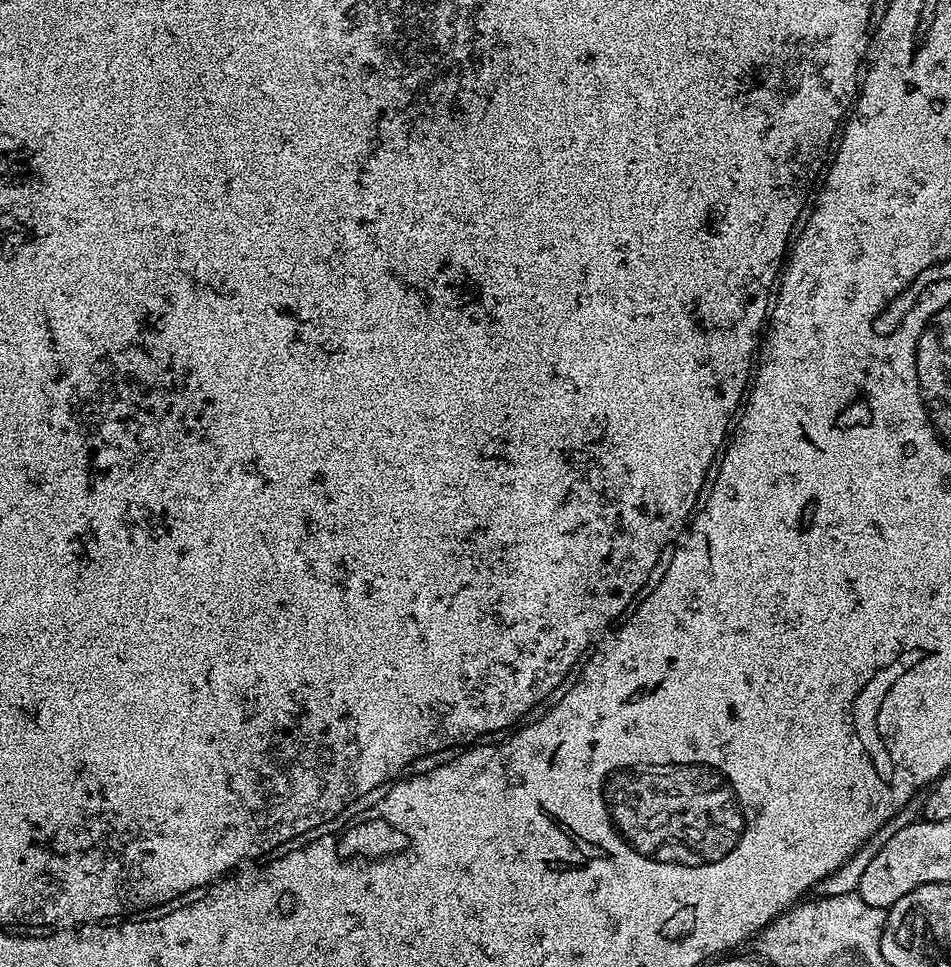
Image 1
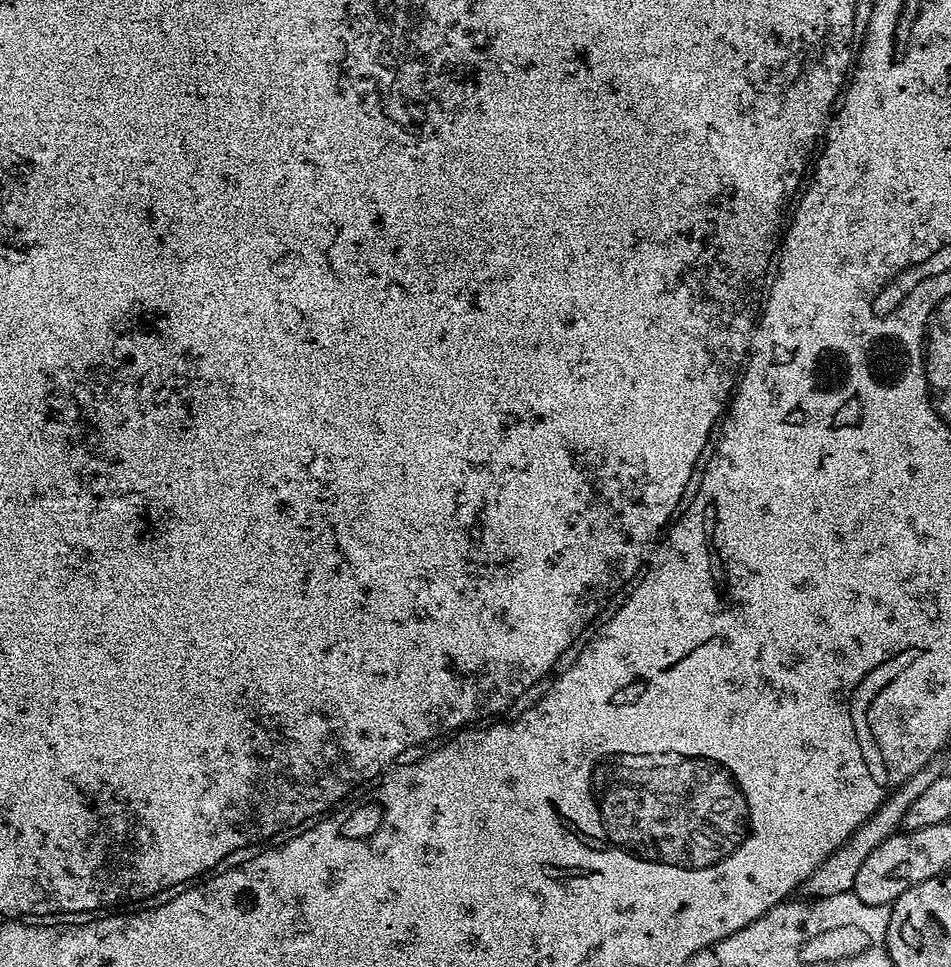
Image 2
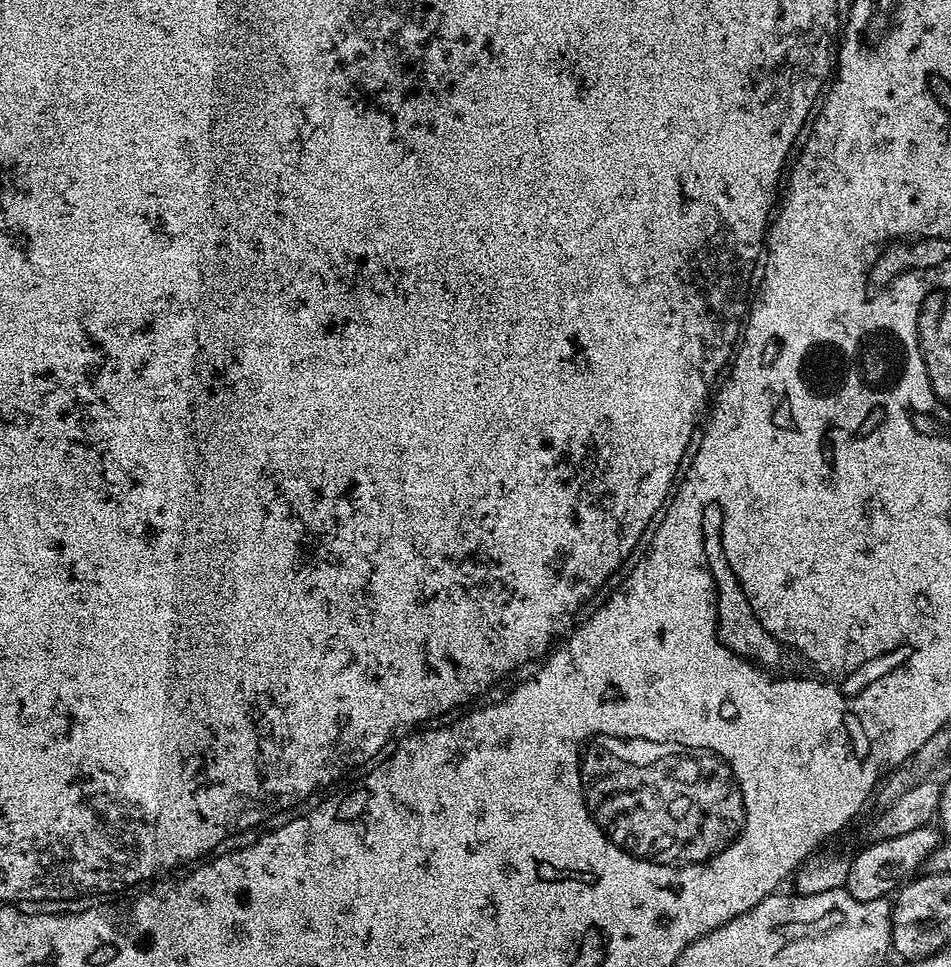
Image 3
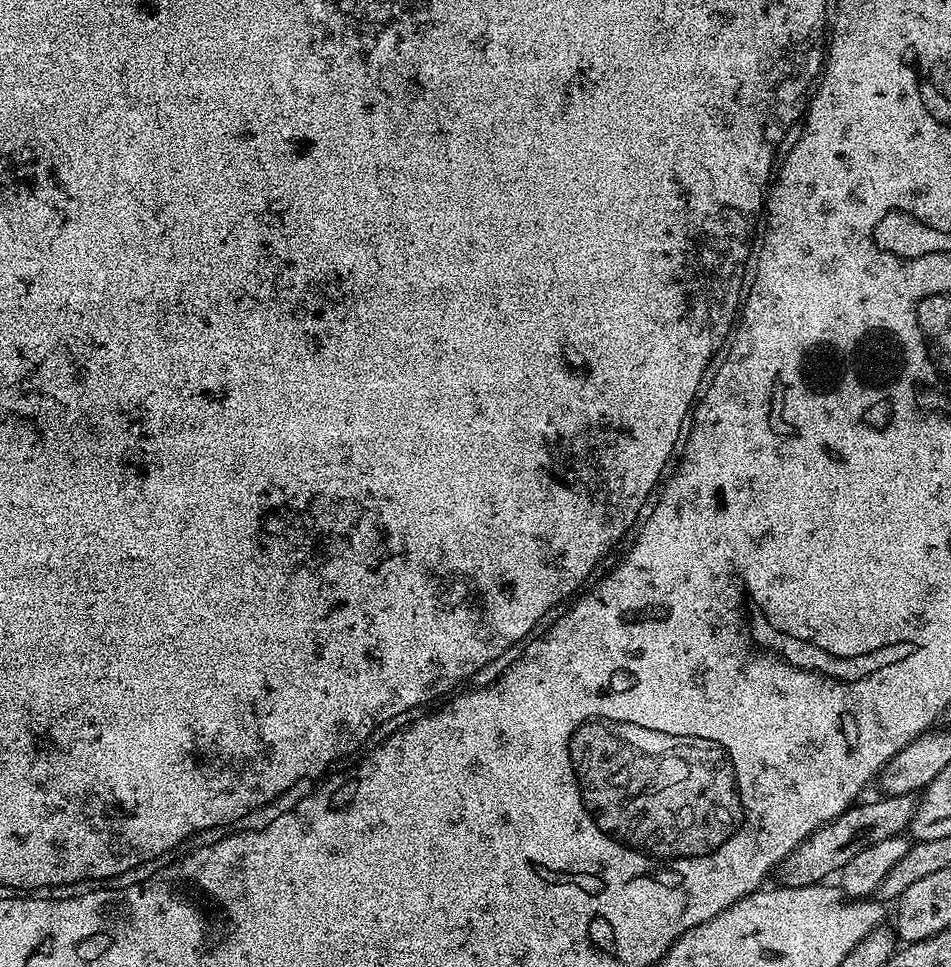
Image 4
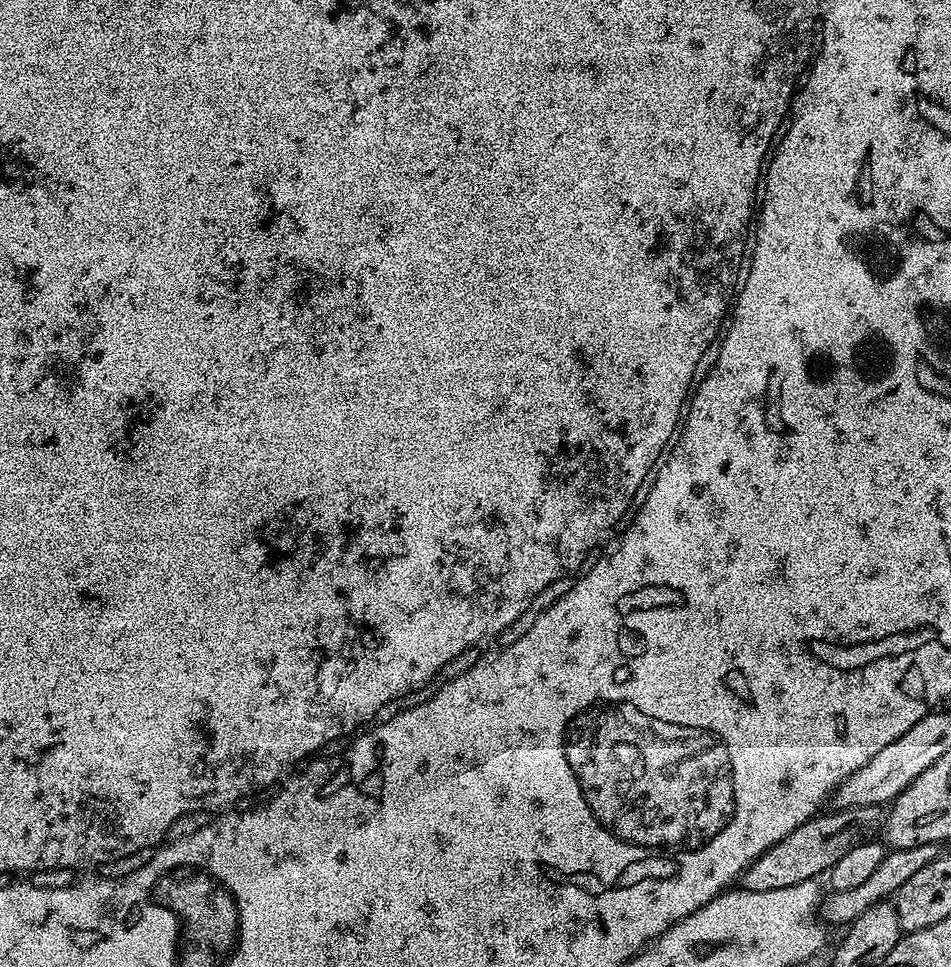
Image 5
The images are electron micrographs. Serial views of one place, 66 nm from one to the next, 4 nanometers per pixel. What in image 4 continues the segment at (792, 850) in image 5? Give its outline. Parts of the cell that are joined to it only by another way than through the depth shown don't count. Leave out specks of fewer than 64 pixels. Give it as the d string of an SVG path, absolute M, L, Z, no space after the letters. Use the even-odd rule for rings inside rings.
M881 795L879 799L873 804L857 802L847 808L838 819L823 824L780 863L780 867L774 873L775 879L780 879L777 881L785 888L801 888L825 883L840 873L846 862L854 858L854 854L862 854L866 846L874 846L874 842L883 842L886 838L907 833L911 829L912 819L916 813L917 797Z

